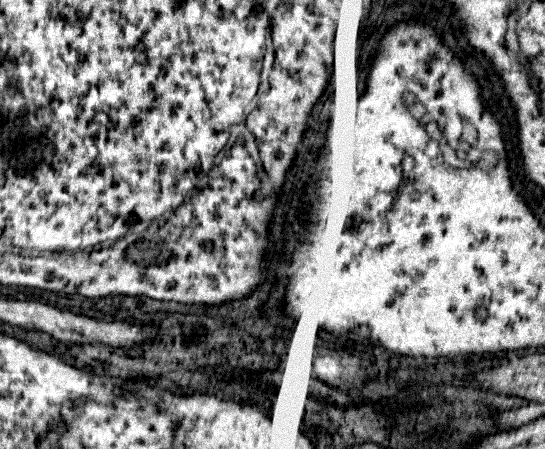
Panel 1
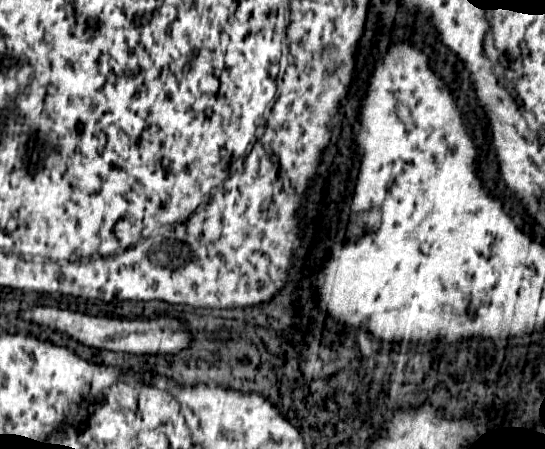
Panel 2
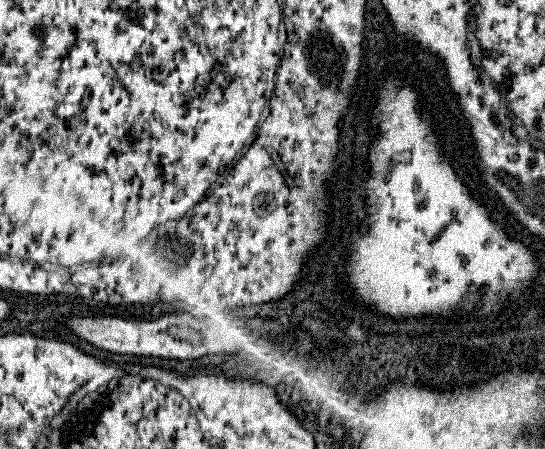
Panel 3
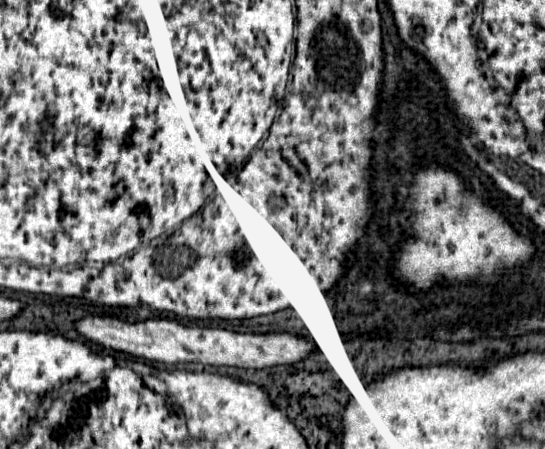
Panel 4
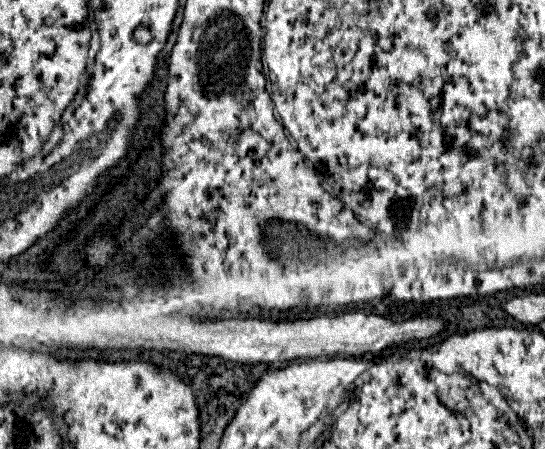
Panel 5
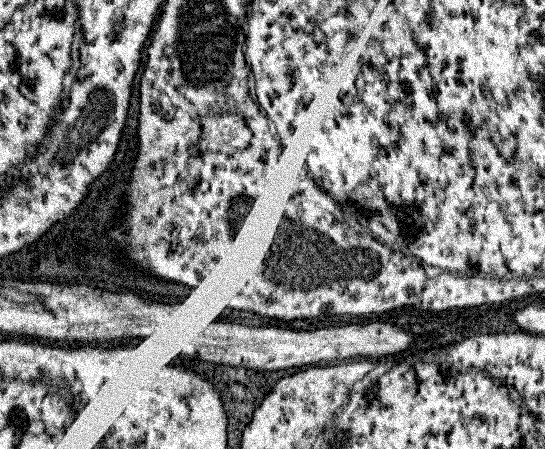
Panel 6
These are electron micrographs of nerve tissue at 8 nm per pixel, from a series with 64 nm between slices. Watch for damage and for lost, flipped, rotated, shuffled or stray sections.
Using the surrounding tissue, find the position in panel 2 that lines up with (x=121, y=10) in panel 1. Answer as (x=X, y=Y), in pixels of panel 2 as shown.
(x=141, y=14)

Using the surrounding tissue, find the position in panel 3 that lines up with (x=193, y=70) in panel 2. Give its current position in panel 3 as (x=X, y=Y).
(x=188, y=67)

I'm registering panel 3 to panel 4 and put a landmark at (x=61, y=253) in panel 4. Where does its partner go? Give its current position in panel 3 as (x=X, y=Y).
(x=71, y=254)

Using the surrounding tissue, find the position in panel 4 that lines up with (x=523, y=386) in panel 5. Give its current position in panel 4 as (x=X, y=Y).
(x=12, y=386)

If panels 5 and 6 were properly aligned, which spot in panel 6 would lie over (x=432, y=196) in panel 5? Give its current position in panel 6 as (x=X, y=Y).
(x=440, y=207)

